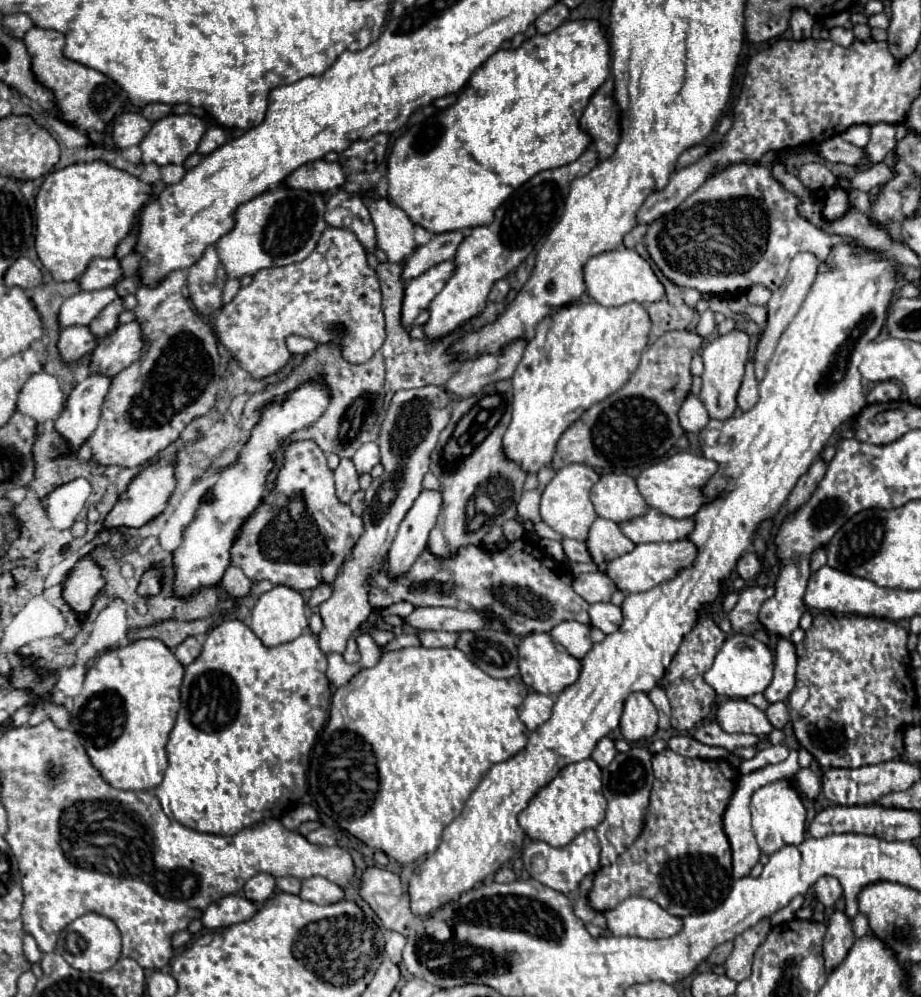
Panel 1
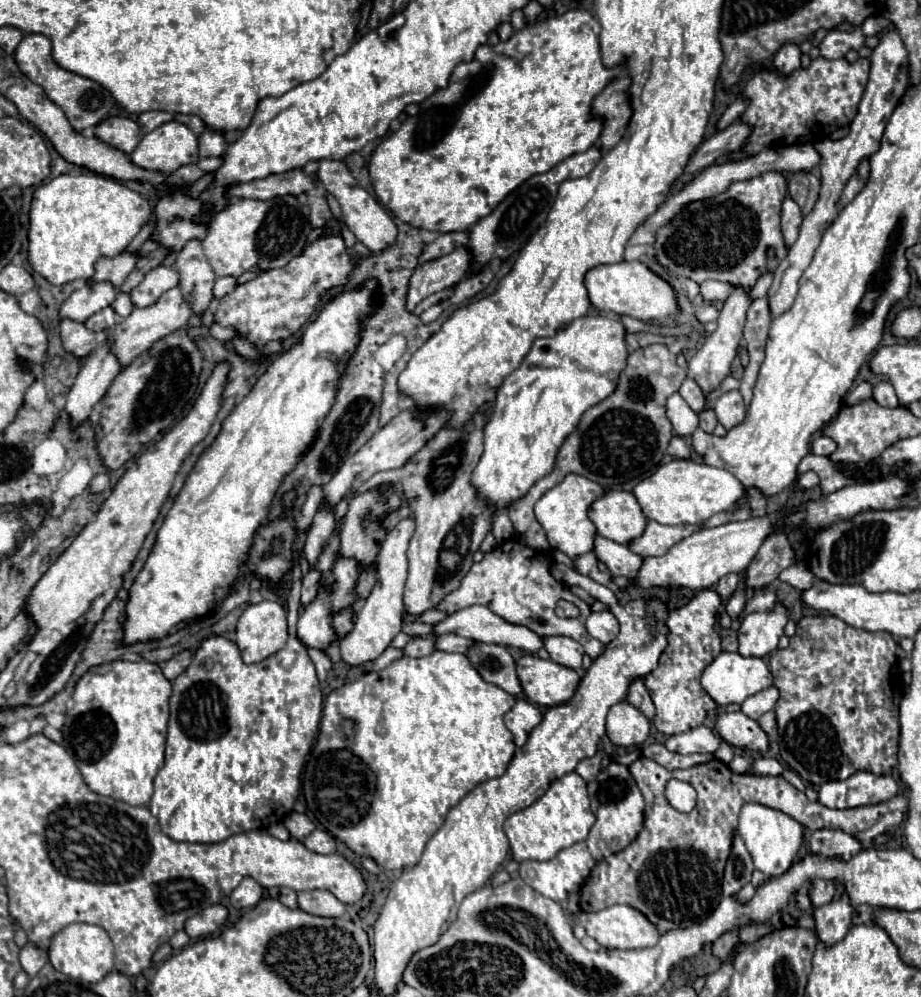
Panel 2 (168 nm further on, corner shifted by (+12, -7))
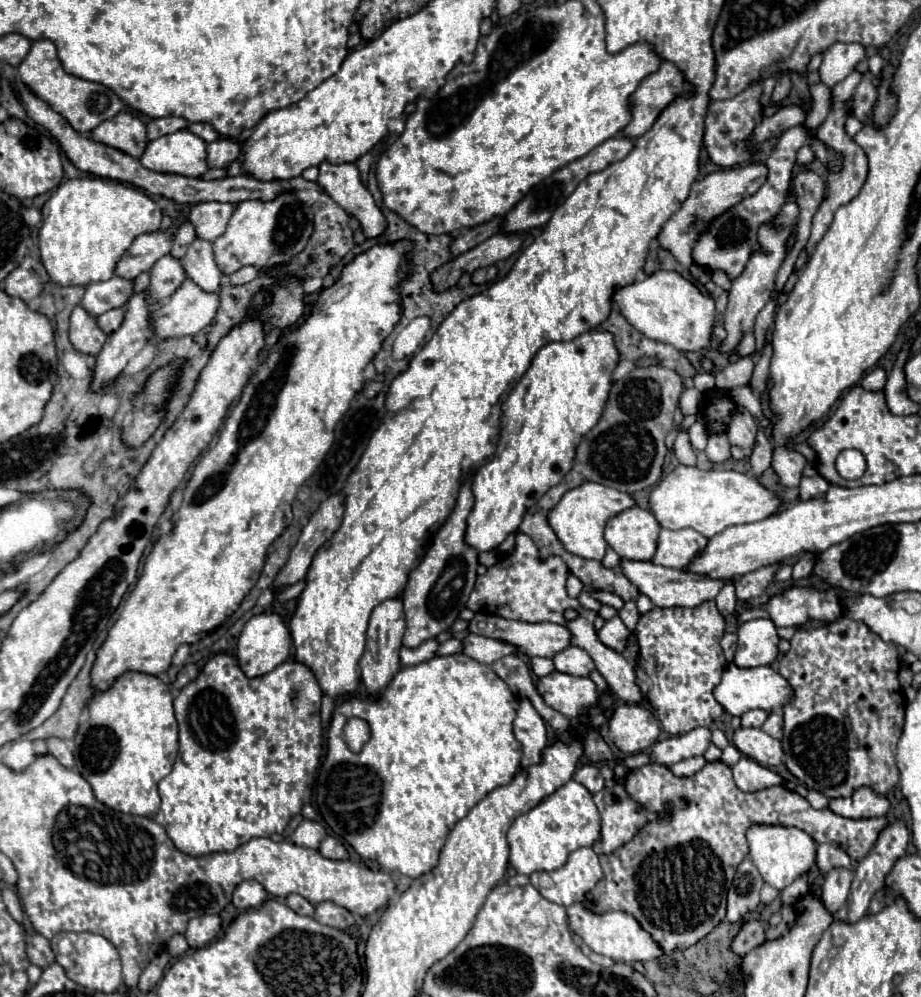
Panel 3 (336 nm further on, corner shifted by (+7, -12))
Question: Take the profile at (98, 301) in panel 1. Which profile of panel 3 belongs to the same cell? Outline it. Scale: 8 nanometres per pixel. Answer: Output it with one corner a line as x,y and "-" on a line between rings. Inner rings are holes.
112,276
106,282
92,282
86,286
84,298
80,302
80,306
94,318
98,318
100,314
112,310
112,308
120,308
128,302
132,294
132,282

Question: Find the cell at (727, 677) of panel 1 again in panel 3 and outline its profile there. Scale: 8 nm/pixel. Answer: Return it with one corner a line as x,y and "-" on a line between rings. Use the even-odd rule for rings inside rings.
730,662
722,674
720,684
714,688
714,698
722,704
722,708
732,714
732,716
742,716
748,710
754,708
766,708
766,710
776,710
784,706
790,698
790,684
774,672
770,666
756,666
756,668
740,668
734,662

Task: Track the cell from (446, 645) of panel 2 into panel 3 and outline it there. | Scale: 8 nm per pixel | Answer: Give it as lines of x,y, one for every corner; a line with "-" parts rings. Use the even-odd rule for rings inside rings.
468,634
462,640
462,654
470,656
472,660
476,660
480,664
492,664
498,658
508,656
508,654
514,654
514,652
516,652
514,646
510,646
506,642
500,642
500,640
486,638
486,636

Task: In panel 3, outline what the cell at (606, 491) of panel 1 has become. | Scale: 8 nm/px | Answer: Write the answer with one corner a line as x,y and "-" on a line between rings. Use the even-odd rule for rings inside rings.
632,506
606,522
604,538
620,558
650,560
656,552
660,524
650,510

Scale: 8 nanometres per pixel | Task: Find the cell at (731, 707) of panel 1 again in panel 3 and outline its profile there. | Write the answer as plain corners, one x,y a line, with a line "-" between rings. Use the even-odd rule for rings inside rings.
738,728
734,732
734,746
748,758
762,766
778,766
782,762
782,746
762,728

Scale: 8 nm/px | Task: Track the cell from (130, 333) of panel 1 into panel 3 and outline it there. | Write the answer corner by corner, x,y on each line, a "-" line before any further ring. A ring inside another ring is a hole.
186,278
184,284
170,296
170,300
166,304
158,306
150,314
150,330
154,334
150,338
150,344
160,344
162,340
168,340
168,338
194,336
196,332
200,332
204,326
210,324
210,320
214,318
216,310
218,310
218,292
206,294
190,278

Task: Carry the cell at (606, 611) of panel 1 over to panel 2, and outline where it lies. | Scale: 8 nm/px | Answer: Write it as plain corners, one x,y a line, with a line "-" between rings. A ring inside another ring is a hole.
601,611
601,613
591,613
587,619
587,631
599,639
601,643
611,643
617,633
619,633
619,623
617,619
609,613
609,611

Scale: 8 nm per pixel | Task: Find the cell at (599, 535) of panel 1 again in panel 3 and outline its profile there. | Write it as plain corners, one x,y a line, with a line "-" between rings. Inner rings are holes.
626,558
620,560
620,568
622,568
622,574
660,608
666,608
666,606
694,608
694,606
698,606
706,600
714,600
716,594
720,592
722,584
726,582
726,580
710,580
710,578
704,578
704,576
694,576
694,574
688,574
688,572
682,572
682,570
672,570
672,568
666,568
666,566
656,566
652,562
626,560

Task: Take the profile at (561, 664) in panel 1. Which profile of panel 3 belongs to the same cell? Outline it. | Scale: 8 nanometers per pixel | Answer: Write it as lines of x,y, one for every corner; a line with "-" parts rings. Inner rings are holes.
552,672
538,678
538,694
548,706
568,718
578,718
598,702
596,684
590,678
578,678
562,672

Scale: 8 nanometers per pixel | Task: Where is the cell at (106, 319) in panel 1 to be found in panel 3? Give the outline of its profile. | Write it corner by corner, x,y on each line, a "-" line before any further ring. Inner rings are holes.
114,308
114,310
110,310
110,312
104,312
104,314
98,316
96,320
98,320
98,326
100,326
102,332
112,334
114,330
120,328
120,324
122,324
122,320
124,320
124,308

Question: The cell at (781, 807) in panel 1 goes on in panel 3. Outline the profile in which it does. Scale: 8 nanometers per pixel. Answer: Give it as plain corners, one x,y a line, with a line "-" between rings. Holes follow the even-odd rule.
752,824
746,832
750,844
750,860
760,870
764,882
776,890
790,886
802,872
810,870
816,862
816,842
800,828
788,826
770,826
770,824

